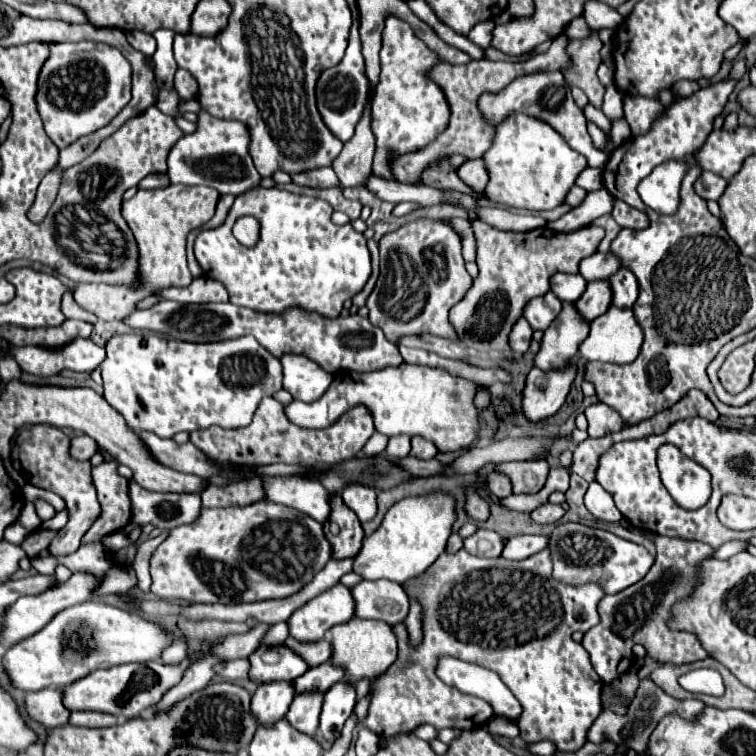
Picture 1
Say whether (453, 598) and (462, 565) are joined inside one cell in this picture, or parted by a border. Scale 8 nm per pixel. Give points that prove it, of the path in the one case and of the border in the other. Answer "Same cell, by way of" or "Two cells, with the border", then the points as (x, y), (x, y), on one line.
Same cell, by way of (459, 582)

